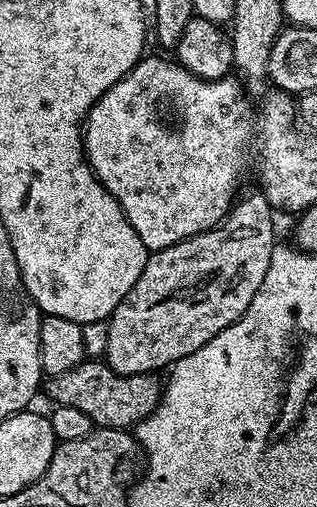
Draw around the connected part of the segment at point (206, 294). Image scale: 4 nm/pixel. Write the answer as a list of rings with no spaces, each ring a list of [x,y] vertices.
[[[260,191],[244,196],[234,203],[229,215],[217,227],[175,242],[146,259],[139,282],[127,290],[123,302],[115,306],[107,321],[107,350],[103,360],[119,376],[138,376],[144,372],[157,374],[160,368],[168,369],[176,360],[199,350],[199,346],[215,338],[215,334],[234,324],[247,306],[251,306],[251,298],[255,298],[259,286],[263,286],[267,266],[271,266],[275,210]]]

